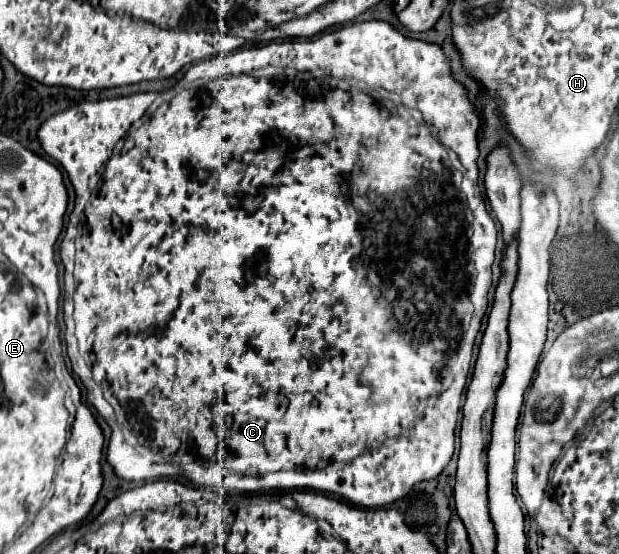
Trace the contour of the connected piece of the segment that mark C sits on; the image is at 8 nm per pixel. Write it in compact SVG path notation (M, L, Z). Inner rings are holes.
M384 21L354 23L354 25L346 25L342 29L324 33L322 37L316 37L316 39L310 39L310 41L271 42L266 47L242 49L238 53L230 55L230 57L224 57L224 59L218 59L216 57L216 59L208 59L208 61L195 63L179 81L178 85L180 86L176 86L176 89L184 89L184 91L180 91L170 101L162 103L152 113L152 117L148 117L134 133L130 133L124 139L122 145L116 145L116 143L126 135L126 131L130 129L132 123L136 123L138 119L142 119L142 115L148 111L148 107L156 99L156 93L136 93L128 96L120 96L118 99L106 99L106 101L79 102L66 109L66 111L62 111L62 113L52 115L40 127L40 131L38 131L38 139L40 139L42 149L68 171L70 181L72 181L72 185L76 189L76 207L74 207L74 211L70 215L70 225L68 225L66 237L64 237L64 241L60 245L60 259L62 259L64 269L66 269L64 271L66 347L68 347L68 357L70 357L73 372L88 387L88 401L96 407L96 411L100 413L100 417L111 427L112 434L110 447L108 447L108 463L114 467L116 475L122 477L122 479L126 479L126 481L146 481L146 479L156 479L156 477L180 477L180 475L184 475L184 477L188 477L190 481L196 483L196 477L198 477L196 471L198 471L198 467L202 467L202 471L204 471L204 479L202 481L204 483L196 483L196 485L222 485L222 487L226 487L226 491L234 491L234 489L236 491L260 491L260 489L282 489L282 487L284 489L314 489L314 491L322 491L322 493L336 493L336 495L352 501L354 505L368 507L368 509L376 509L376 507L394 503L396 499L404 497L416 483L438 477L440 471L446 467L446 463L450 461L450 457L454 453L455 429L461 409L460 397L462 397L462 391L466 387L466 375L468 375L468 371L462 371L462 369L468 369L470 355L472 355L477 336L476 333L480 329L481 321L487 309L488 289L492 285L492 271L490 271L490 267L494 263L494 249L496 249L496 235L498 235L498 231L496 231L496 223L492 221L490 213L487 212L486 204L481 196L481 190L478 187L479 169L476 167L478 141L476 141L476 133L478 133L478 127L480 127L480 119L474 113L474 105L466 97L466 89L458 81L454 81L452 71L450 71L450 67L446 63L446 55L444 55L444 51L438 45L404 37L400 31L396 31L392 25L388 25ZM267 66L273 66L279 69L290 67L298 69L298 71L278 71L278 69L264 71L262 68ZM418 121L428 121L430 125L434 125L437 130L438 139L432 137L430 125L418 125ZM98 171L100 171L100 177L96 179L96 187L92 187L92 197L90 197L90 185L88 183L90 183L90 177L96 175ZM364 205L372 205L372 213L364 213L364 210L362 210L364 209ZM368 221L376 221L376 229L380 229L380 239L382 241L388 241L388 237L392 241L388 241L388 243L368 243L368 237L364 237L364 225L368 225ZM102 391L104 391L104 397L116 407L118 419L114 415L112 405L102 397Z

